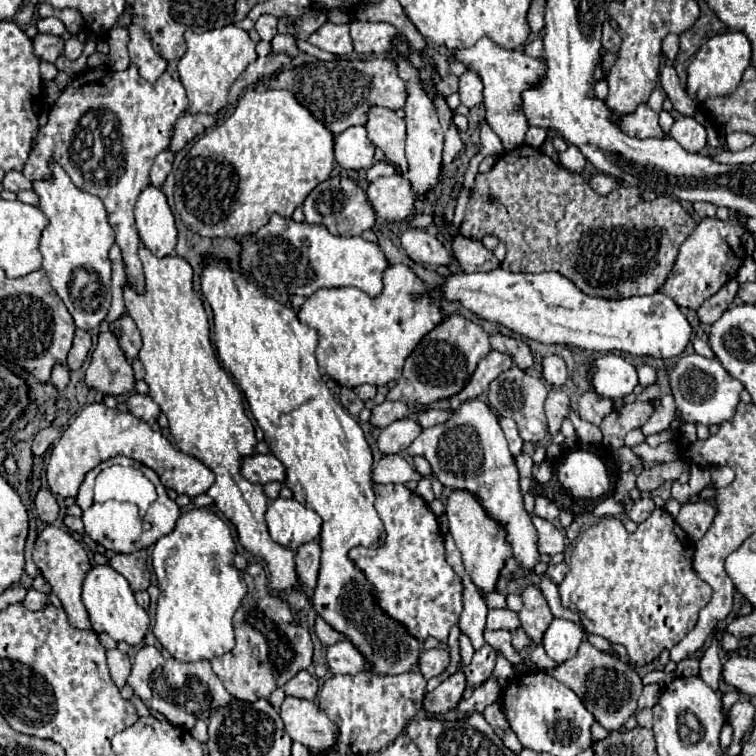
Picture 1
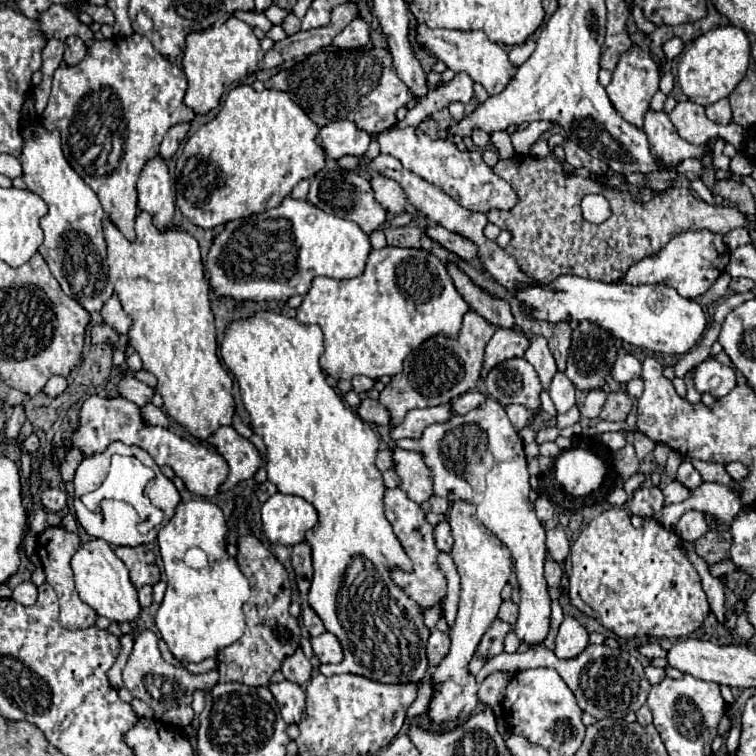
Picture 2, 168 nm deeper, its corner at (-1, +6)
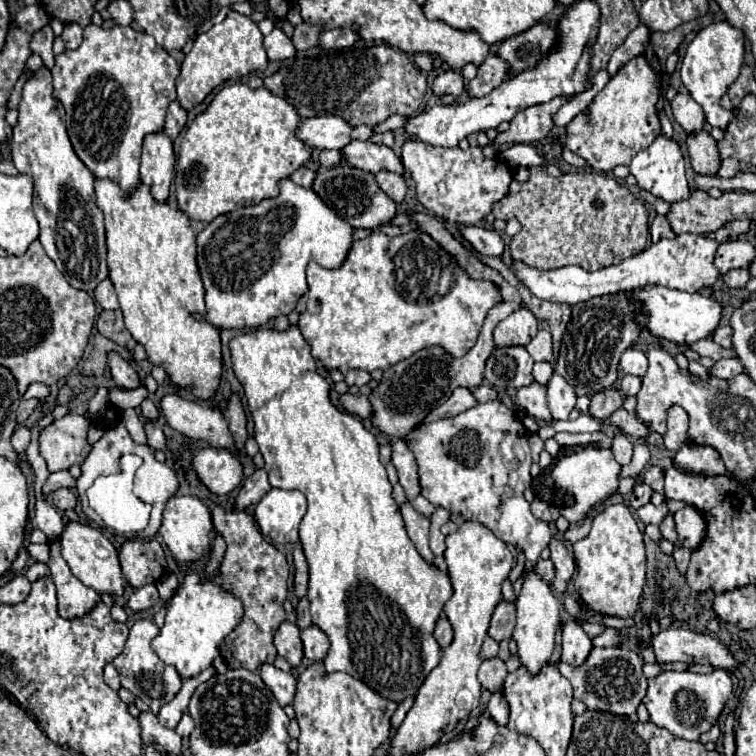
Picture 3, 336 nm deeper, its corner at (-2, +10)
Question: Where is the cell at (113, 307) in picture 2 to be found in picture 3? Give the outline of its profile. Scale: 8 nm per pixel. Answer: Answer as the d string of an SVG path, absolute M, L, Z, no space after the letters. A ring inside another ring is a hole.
M104 279L98 289L94 291L94 297L96 301L100 303L102 309L118 309L118 299L116 299L116 293L114 293L114 285L110 279Z

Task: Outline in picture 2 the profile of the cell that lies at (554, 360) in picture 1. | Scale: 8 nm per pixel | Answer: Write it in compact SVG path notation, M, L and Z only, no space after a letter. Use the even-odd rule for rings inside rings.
M557 373L553 377L553 383L551 383L551 389L549 389L549 395L555 403L555 409L559 413L565 413L569 411L573 405L575 405L575 387L573 383L565 377L565 373Z

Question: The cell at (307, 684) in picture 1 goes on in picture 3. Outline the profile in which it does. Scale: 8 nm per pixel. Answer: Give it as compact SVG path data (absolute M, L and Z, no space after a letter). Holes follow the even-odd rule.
M282 621L282 625L274 635L274 645L278 649L278 655L282 655L292 667L298 667L302 663L304 649L300 639L300 629L294 623Z

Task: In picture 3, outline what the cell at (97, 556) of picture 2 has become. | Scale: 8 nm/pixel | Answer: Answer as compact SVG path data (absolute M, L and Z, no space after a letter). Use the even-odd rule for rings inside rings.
M68 521L64 525L64 531L60 535L60 547L62 547L62 557L66 559L66 563L70 565L72 573L88 587L92 587L98 593L108 593L108 595L122 595L124 593L124 577L120 571L120 563L118 563L118 551L116 547L104 537L102 531L86 525L86 523L78 523L78 521Z

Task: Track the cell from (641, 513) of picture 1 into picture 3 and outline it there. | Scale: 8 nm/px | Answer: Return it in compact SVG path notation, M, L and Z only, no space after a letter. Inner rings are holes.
M640 483L640 485L636 485L636 487L634 487L634 491L630 493L628 501L630 501L630 505L632 505L634 509L638 509L638 507L642 507L642 505L650 503L650 495L652 495L652 489L650 489L650 485L646 485L646 483Z

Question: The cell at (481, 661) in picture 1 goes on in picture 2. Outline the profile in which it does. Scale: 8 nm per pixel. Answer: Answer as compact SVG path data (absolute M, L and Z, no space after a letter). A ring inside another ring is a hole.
M495 619L493 625L487 629L487 633L483 635L479 647L477 647L477 655L485 657L485 661L497 657L503 653L503 639L505 635L511 631L513 627L501 619Z

